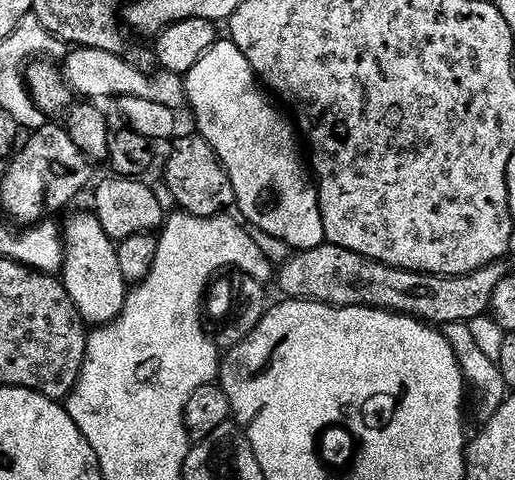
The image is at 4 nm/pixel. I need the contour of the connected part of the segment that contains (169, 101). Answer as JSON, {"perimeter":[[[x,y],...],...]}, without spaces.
{"perimeter":[[[80,47],[70,52],[64,63],[61,63],[63,78],[76,96],[87,101],[103,101],[99,99],[124,99],[137,97],[145,101],[157,101],[157,105],[165,105],[170,111],[179,113],[188,106],[185,83],[180,76],[172,75],[170,71],[160,70],[159,75],[150,79],[143,71],[138,71],[131,63],[123,60],[122,54],[105,53],[101,49]]]}

